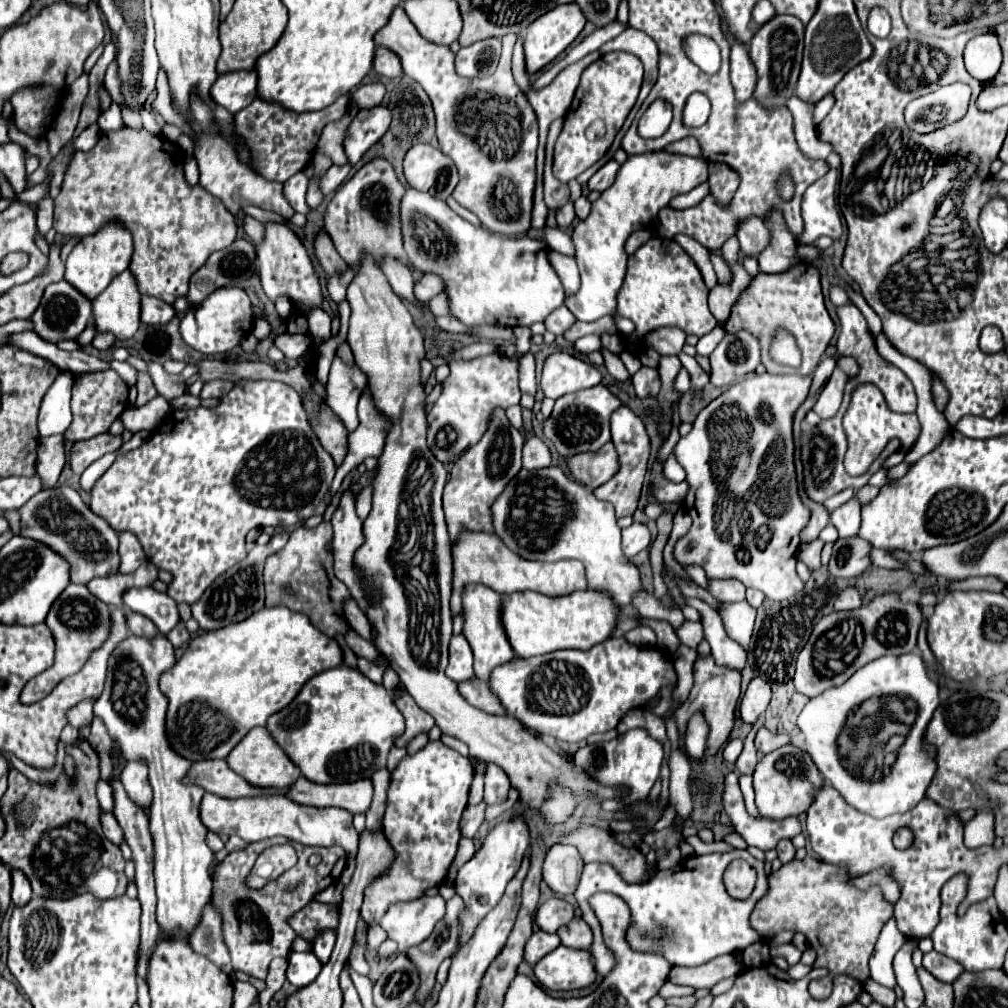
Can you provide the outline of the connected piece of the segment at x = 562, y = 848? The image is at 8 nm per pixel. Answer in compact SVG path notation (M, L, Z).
M553 844L543 862L543 880L545 884L559 894L573 894L583 870L583 860L575 846Z

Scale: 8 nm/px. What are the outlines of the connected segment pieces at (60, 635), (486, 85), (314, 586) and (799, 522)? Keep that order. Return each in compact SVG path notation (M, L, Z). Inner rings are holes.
M69 584L63 590L63 594L53 602L45 622L51 628L55 642L57 642L55 664L47 672L43 672L27 682L19 697L23 704L32 704L45 698L63 678L77 674L83 668L83 664L87 662L87 658L91 656L91 652L107 642L109 632L111 632L109 606L105 602L101 602L99 598L95 598L87 590L87 586L81 586L81 584Z
M403 6L395 8L391 20L379 30L379 34L375 34L375 42L377 46L393 50L401 58L403 72L419 82L431 98L437 118L439 146L443 154L447 154L459 168L461 180L453 192L453 198L463 208L471 210L483 226L491 226L491 222L497 218L507 222L507 236L527 234L531 228L533 192L537 180L537 118L511 74L515 36L503 36L499 66L495 74L481 80L461 78L455 72L453 50L449 46L435 46L433 42L427 42L427 38L423 38L407 18Z
M321 524L317 528L299 526L291 532L289 542L265 562L265 606L285 604L291 610L305 612L311 622L327 636L335 636L335 632L345 634L349 624L343 616L343 600L349 598L349 590L343 582L339 582L333 574L333 556L327 552L327 542L331 538L331 528ZM283 586L291 586L295 596L287 596Z
M761 374L747 378L705 406L697 414L693 430L679 438L673 456L685 468L687 482L691 484L685 510L693 518L687 536L675 544L675 558L681 566L699 564L705 568L707 578L737 578L747 588L761 590L765 598L776 602L797 598L803 592L805 584L795 572L795 552L799 548L799 532L809 520L809 510L797 494L791 420L807 396L809 386L811 376L797 374Z

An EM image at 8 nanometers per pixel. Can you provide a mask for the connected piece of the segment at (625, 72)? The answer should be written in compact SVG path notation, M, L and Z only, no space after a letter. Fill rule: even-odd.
M609 52L603 54L597 62L593 62L581 75L579 85L587 85L585 90L577 90L575 94L575 106L565 118L565 128L557 140L555 146L555 162L553 162L553 174L561 182L575 180L581 172L585 172L589 166L593 166L599 158L605 156L609 146L615 140L615 134L621 130L623 122L627 120L637 94L641 90L641 80L643 80L644 68L641 60L629 52ZM601 118L607 126L605 136L589 140L585 136L585 128Z

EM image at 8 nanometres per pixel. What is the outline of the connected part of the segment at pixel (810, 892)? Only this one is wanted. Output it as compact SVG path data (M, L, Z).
M803 858L783 864L769 876L767 894L751 912L751 926L761 938L771 938L783 930L801 932L817 952L813 968L827 968L829 974L847 974L857 982L869 980L869 956L883 924L893 916L893 906L885 902L879 888L861 892L847 886L847 872L817 858Z

